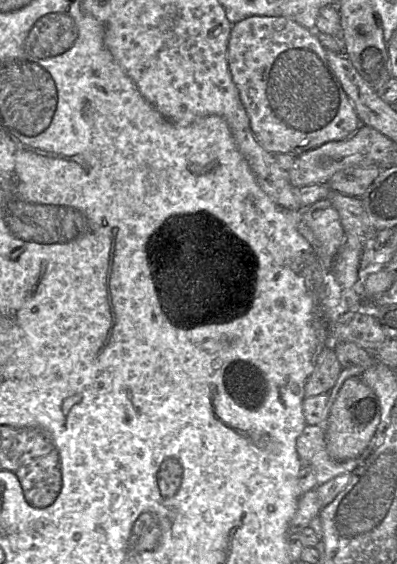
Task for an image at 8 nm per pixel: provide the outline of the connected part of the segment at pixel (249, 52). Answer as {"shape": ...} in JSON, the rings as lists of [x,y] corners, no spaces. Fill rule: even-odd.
{"shape":[[[283,16],[248,17],[232,25],[227,60],[251,129],[257,141],[271,154],[299,156],[325,143],[345,140],[362,126],[356,110],[328,62],[327,50],[315,30],[309,30]]]}

